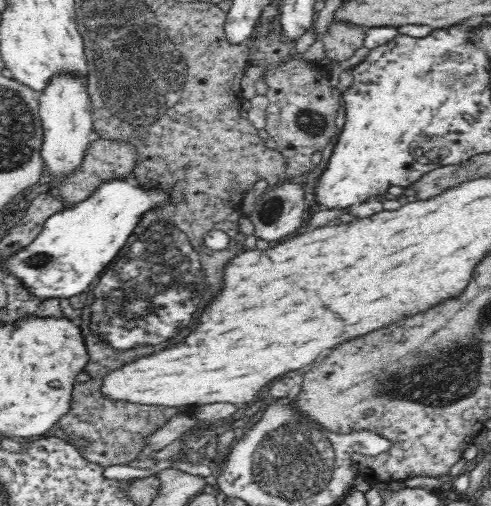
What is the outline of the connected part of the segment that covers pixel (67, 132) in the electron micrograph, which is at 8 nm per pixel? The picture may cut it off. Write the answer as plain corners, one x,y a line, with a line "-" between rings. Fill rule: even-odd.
56,73
38,92
40,120
43,126
40,154
44,164
57,180
71,173
83,160
87,146
94,140
92,101
88,93
87,77
78,73

